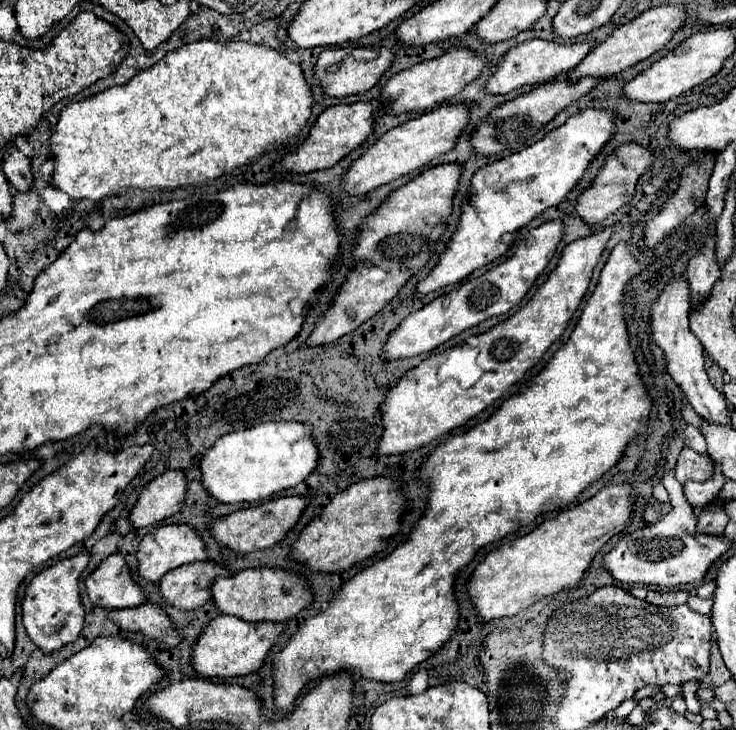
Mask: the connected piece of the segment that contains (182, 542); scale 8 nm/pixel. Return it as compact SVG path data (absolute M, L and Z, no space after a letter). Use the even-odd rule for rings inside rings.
M162 525L162 527L148 531L142 537L142 541L138 545L136 559L138 559L138 575L144 581L158 583L162 579L162 575L166 575L168 571L172 571L180 565L188 565L192 561L204 561L206 551L204 551L204 543L194 533L192 527L188 527L188 525Z

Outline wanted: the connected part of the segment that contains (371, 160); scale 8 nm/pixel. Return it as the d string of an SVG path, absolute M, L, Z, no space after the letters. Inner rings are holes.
M440 105L430 113L424 113L416 119L410 119L390 129L342 173L342 189L348 195L366 195L384 183L390 183L422 165L428 165L432 159L444 155L454 147L466 123L468 123L466 105Z

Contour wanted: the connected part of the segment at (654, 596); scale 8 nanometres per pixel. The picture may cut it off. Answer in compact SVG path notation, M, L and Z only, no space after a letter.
M632 587L630 593L634 597L642 597L648 603L660 605L660 607L676 607L676 605L688 601L686 591L652 591L652 589L646 589L646 587Z

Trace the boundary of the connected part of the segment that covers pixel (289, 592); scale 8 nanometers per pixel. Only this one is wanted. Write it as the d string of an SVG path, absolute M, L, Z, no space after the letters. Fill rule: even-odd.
M244 569L228 577L216 577L216 581L212 583L212 603L216 605L216 609L224 615L232 615L250 623L286 623L304 607L308 607L310 601L310 587L296 573L280 569Z

